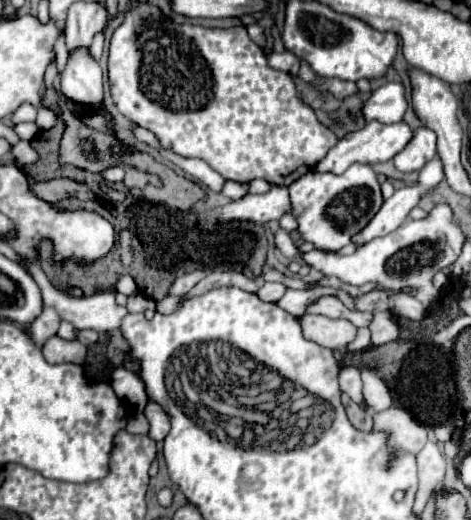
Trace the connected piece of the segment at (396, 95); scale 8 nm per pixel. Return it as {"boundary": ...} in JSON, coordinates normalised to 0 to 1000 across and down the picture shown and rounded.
{"boundary":[[[830,156],[809,163],[792,183],[775,194],[771,221],[779,233],[809,233],[809,237],[843,237],[856,229],[864,213],[860,190],[860,163],[847,156]]]}

